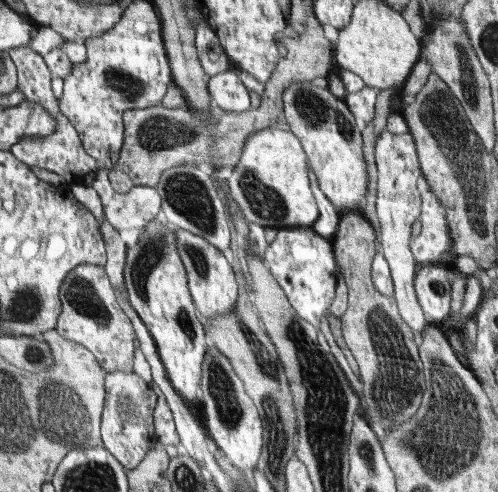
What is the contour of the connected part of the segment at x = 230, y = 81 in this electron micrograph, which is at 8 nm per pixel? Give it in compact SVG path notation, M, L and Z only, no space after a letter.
M234 71L215 74L209 80L208 88L211 89L214 106L230 112L251 110L247 85Z

